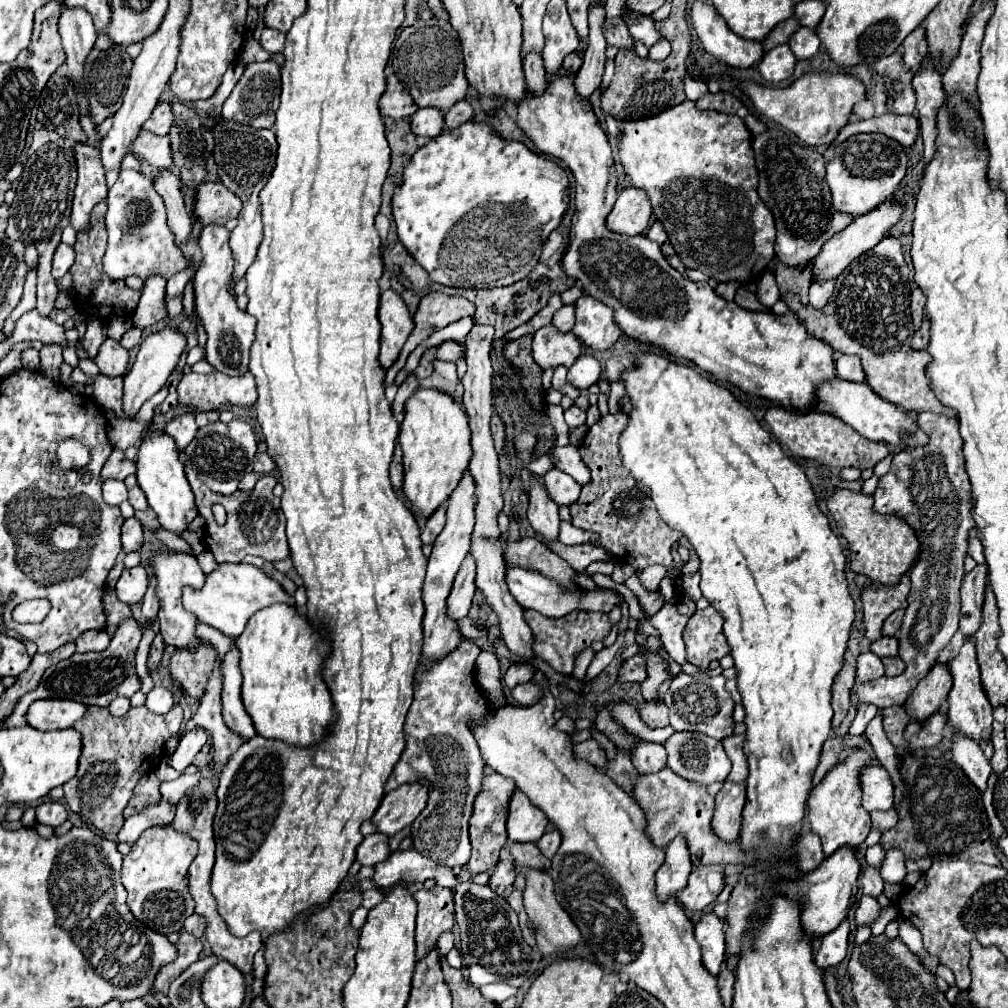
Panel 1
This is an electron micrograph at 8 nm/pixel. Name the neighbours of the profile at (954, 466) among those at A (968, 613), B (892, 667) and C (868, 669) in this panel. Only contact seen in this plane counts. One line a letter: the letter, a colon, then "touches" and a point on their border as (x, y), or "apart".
A: touches (959, 600)
B: touches (902, 672)
C: touches (871, 681)

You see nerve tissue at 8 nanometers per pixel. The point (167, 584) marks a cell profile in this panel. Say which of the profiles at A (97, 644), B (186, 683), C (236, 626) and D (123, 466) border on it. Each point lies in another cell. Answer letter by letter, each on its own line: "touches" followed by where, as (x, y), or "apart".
A: apart
B: touches (188, 647)
C: touches (181, 597)
D: apart

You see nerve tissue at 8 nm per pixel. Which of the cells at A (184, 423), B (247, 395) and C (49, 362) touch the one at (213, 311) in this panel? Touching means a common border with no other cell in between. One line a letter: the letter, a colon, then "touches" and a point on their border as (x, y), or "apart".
A: apart
B: touches (231, 375)
C: apart

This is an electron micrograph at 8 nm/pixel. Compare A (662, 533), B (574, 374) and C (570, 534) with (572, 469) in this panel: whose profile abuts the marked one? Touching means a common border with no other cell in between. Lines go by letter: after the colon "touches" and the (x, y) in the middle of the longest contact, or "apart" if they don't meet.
A: touches (584, 465)
B: apart
C: apart

